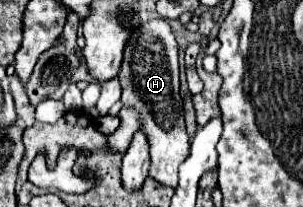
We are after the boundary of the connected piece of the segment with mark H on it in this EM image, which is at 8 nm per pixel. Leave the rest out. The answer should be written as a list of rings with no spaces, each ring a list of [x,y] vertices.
[[[164,18],[140,22],[138,28],[132,30],[124,48],[118,80],[122,86],[122,110],[118,112],[120,126],[108,136],[106,150],[112,154],[126,154],[132,136],[142,130],[150,144],[150,178],[162,186],[176,188],[178,166],[188,158],[190,138],[184,130],[184,106],[178,80],[178,44]]]

